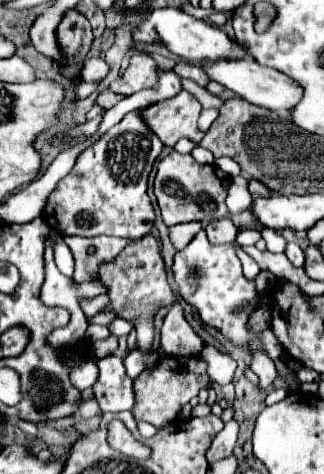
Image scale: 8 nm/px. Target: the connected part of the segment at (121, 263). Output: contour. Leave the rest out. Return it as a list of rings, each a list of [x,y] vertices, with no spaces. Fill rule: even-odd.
[[[145,235],[137,241],[129,241],[113,261],[103,261],[99,265],[97,277],[109,289],[109,305],[103,311],[115,311],[117,317],[131,321],[137,333],[137,349],[141,353],[151,353],[155,337],[153,319],[161,307],[175,301],[175,295],[167,283],[163,259],[159,255],[159,237]]]

